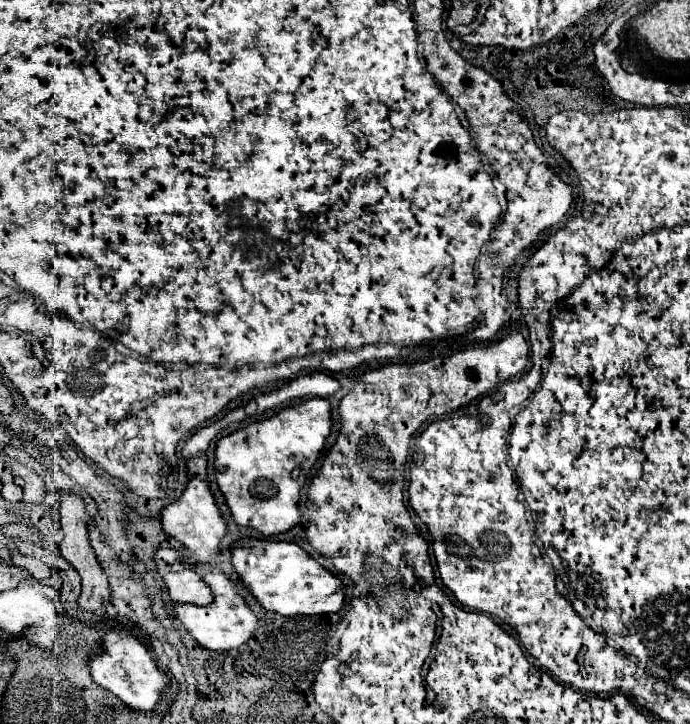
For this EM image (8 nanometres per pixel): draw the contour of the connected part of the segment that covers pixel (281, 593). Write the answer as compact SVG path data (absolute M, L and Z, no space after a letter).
M249 537L239 539L231 549L231 565L239 575L243 587L267 611L293 617L335 613L343 607L345 593L341 581L331 571L323 569L295 543Z

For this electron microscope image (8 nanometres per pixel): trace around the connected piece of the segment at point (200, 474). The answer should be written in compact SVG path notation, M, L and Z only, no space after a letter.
M205 427L205 429L199 429L181 449L181 457L185 459L185 467L187 467L187 477L189 477L189 483L183 491L183 495L167 505L161 515L159 515L159 521L161 521L161 529L163 533L167 533L171 539L175 539L177 543L183 545L185 549L185 563L193 563L193 561L207 561L211 557L215 557L219 553L219 541L221 537L225 535L227 527L225 527L225 521L217 509L217 503L215 503L215 497L213 493L209 491L209 483L207 483L207 467L205 467L205 451L211 443L211 439L219 433L219 429L213 429L213 427Z

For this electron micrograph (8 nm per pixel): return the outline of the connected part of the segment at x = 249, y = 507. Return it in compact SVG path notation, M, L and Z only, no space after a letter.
M307 399L307 401L301 401L299 405L281 409L269 419L254 421L243 429L233 431L231 435L221 437L215 447L215 463L223 465L225 471L217 473L217 483L233 515L233 521L237 525L249 525L251 529L257 529L261 535L277 535L277 533L285 533L291 527L295 527L301 517L301 511L297 507L299 489L305 483L305 473L317 461L319 451L323 449L325 439L329 437L329 431L331 431L329 401L327 399Z

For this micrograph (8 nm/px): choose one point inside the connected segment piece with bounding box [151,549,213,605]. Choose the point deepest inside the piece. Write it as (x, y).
(183, 585)

